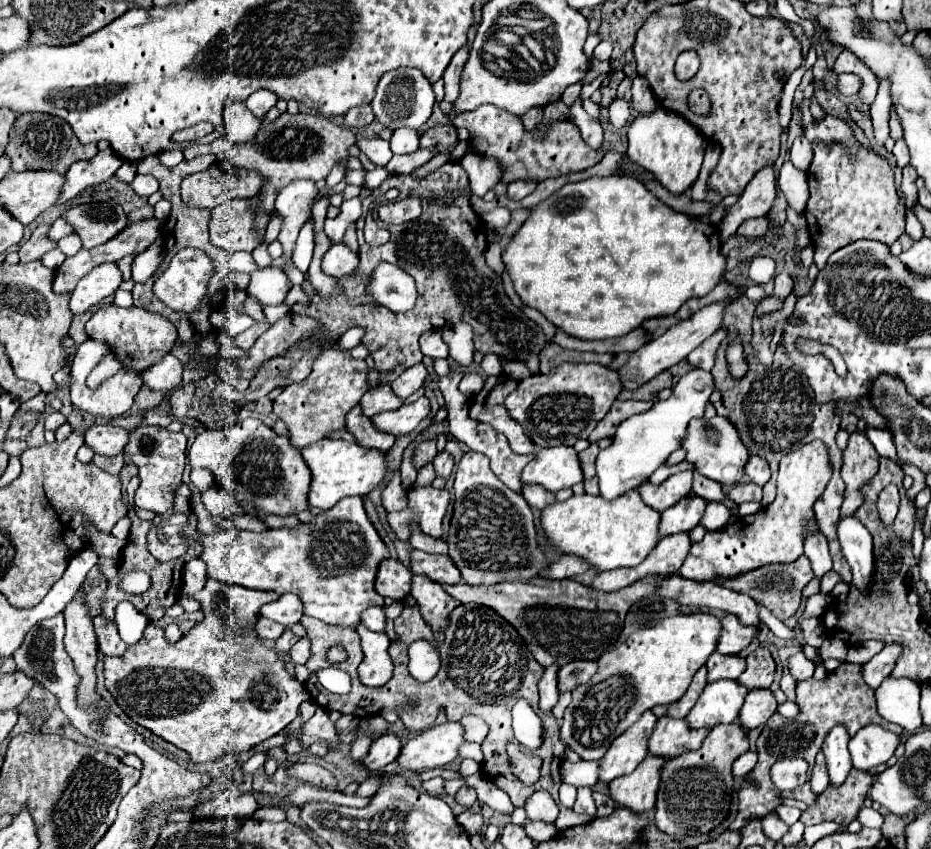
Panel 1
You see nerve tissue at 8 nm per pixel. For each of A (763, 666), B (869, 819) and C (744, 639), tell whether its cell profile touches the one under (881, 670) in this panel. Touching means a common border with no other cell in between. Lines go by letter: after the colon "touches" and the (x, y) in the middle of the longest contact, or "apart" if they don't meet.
A: apart
B: apart
C: apart

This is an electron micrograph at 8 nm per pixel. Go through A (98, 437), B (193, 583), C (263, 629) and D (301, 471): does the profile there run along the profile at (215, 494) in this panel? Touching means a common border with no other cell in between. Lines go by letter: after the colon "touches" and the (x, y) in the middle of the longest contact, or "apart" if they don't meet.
A: apart
B: apart
C: apart
D: touches (226, 490)

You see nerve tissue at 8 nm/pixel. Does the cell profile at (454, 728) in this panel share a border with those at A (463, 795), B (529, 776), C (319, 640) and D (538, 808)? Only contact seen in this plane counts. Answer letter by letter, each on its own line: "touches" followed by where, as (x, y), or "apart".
A: apart
B: apart
C: touches (427, 728)
D: apart

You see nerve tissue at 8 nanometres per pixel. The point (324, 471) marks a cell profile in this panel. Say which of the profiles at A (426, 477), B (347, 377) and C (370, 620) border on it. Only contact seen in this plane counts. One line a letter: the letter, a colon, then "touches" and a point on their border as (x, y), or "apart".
A: apart
B: touches (315, 441)
C: apart

